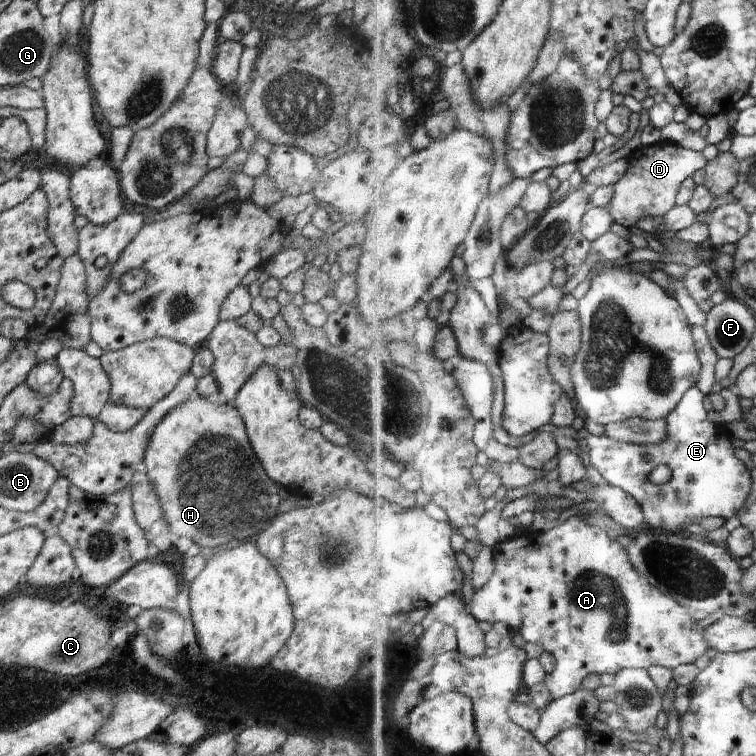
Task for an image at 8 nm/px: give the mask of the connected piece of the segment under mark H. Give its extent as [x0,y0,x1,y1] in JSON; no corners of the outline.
[143,391,284,548]

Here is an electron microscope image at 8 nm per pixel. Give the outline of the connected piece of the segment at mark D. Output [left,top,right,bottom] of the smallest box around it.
[609,141,709,231]

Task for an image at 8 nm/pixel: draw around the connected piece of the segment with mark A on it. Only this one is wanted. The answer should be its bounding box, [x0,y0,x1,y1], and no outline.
[472,520,712,700]

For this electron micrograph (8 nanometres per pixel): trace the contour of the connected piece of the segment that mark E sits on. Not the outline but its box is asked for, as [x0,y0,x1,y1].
[587,387,753,532]

